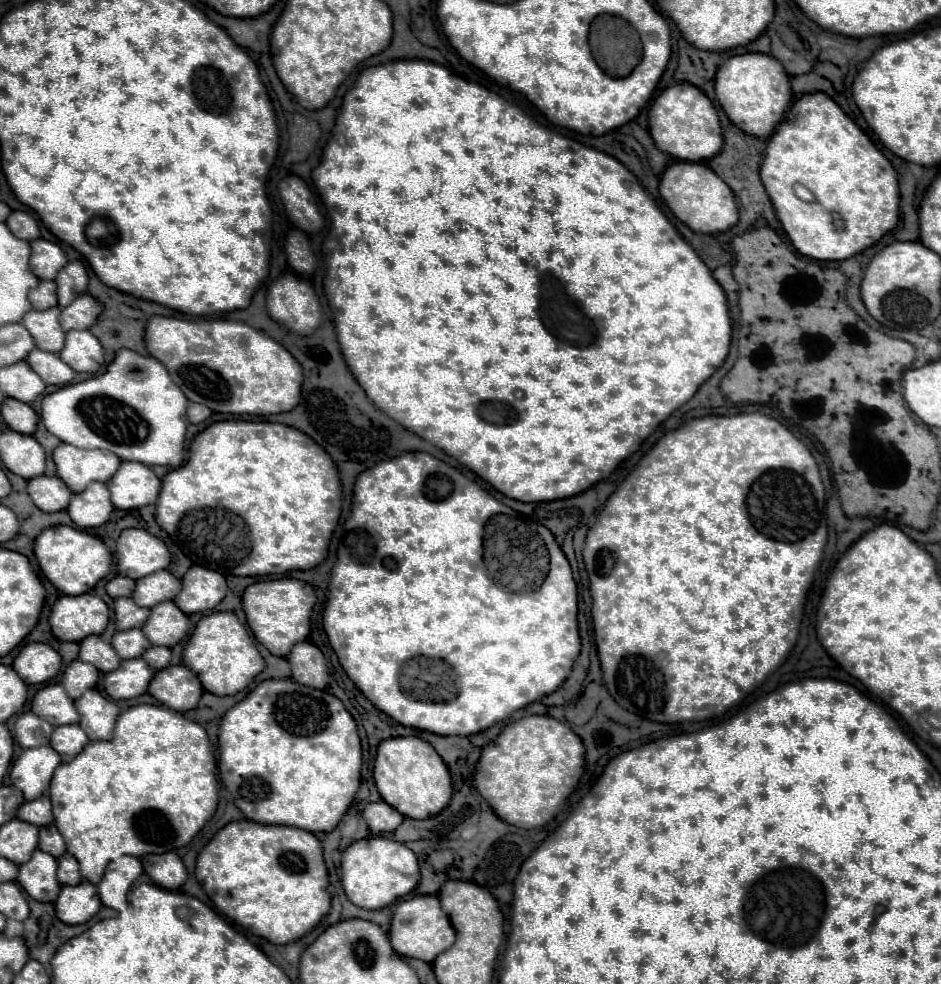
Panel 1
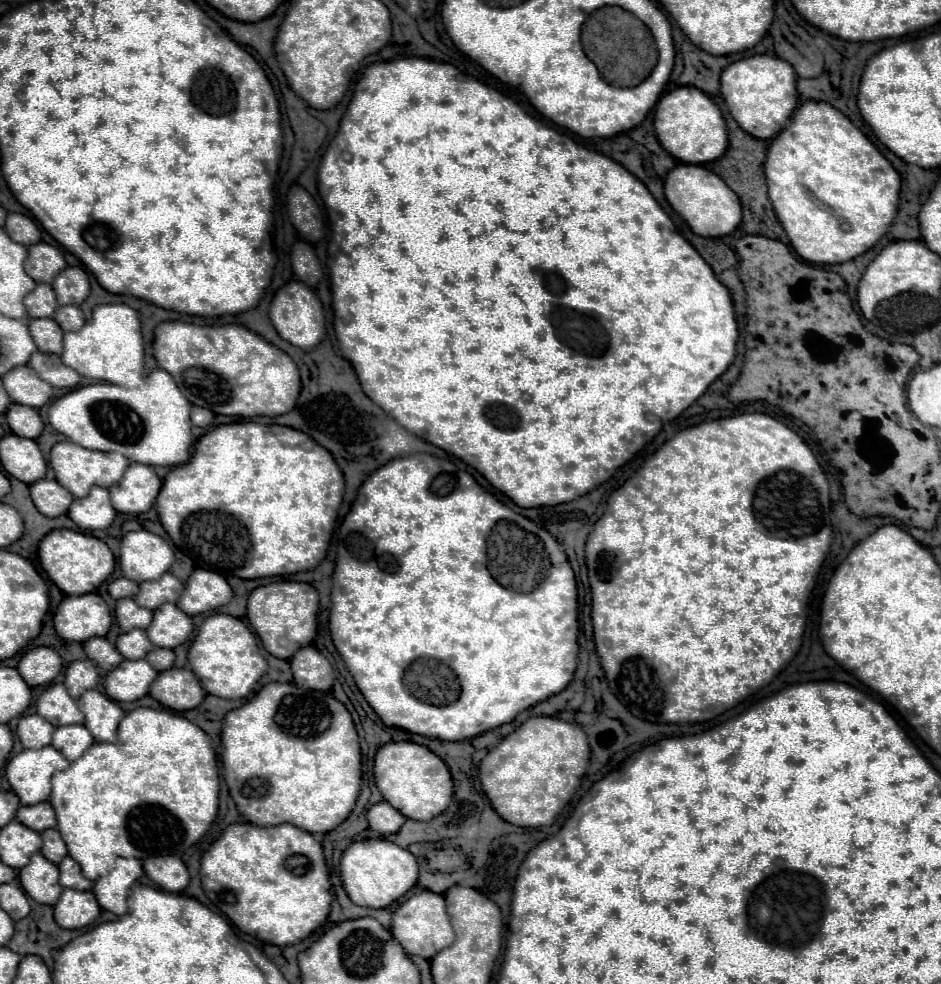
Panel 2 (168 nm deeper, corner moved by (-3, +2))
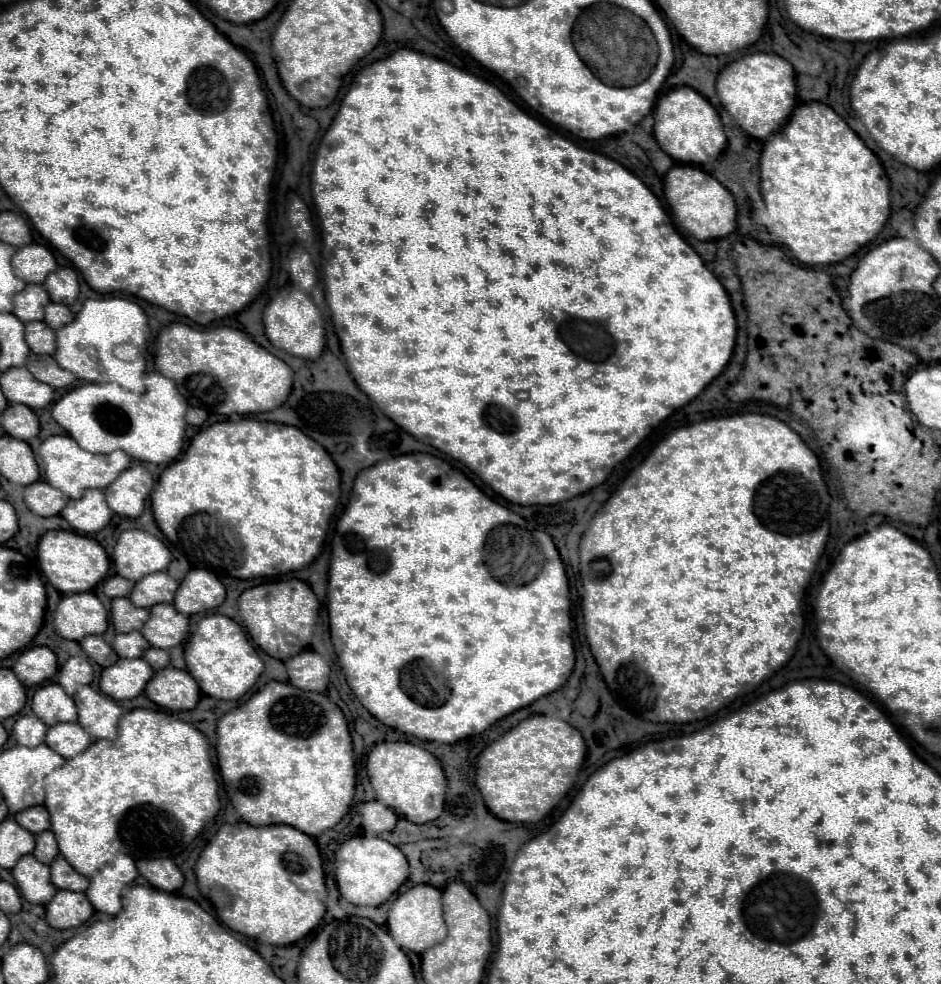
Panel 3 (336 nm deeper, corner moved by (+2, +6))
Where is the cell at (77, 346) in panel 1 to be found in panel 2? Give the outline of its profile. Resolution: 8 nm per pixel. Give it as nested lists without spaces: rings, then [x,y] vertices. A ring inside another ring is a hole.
[[[104,304],[94,308],[90,322],[76,332],[64,334],[62,360],[80,376],[106,380],[126,388],[140,386],[144,382],[144,346],[138,312],[126,304]]]

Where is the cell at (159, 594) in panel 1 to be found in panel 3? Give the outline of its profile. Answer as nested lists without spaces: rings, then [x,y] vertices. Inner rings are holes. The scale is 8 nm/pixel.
[[[155,572],[155,574],[145,576],[143,580],[135,582],[135,588],[129,598],[135,606],[151,608],[161,602],[173,602],[177,586],[179,584],[167,572]]]

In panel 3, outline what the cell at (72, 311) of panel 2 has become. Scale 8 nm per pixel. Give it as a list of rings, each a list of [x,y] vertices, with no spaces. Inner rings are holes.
[[[55,302],[47,304],[47,308],[45,308],[45,320],[43,322],[49,328],[57,330],[57,328],[69,324],[71,320],[73,320],[73,314],[71,314],[71,310],[65,304],[55,304]]]

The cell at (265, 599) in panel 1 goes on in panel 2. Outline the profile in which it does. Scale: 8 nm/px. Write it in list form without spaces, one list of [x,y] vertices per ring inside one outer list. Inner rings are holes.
[[[280,580],[266,586],[258,586],[248,596],[246,617],[253,630],[260,636],[264,648],[276,656],[288,660],[298,648],[308,646],[316,634],[316,610],[318,592],[312,584]]]

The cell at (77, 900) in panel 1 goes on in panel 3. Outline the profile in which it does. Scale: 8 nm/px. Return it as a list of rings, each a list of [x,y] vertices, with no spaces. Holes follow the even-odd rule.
[[[57,890],[53,900],[47,904],[47,922],[57,930],[80,926],[92,915],[91,902],[83,892]]]

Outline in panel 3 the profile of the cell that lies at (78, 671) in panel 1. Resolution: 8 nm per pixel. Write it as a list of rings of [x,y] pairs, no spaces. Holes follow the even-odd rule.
[[[73,656],[61,666],[59,684],[63,686],[67,696],[73,696],[77,692],[77,688],[81,688],[85,684],[91,684],[91,680],[93,680],[93,668],[87,658]]]

